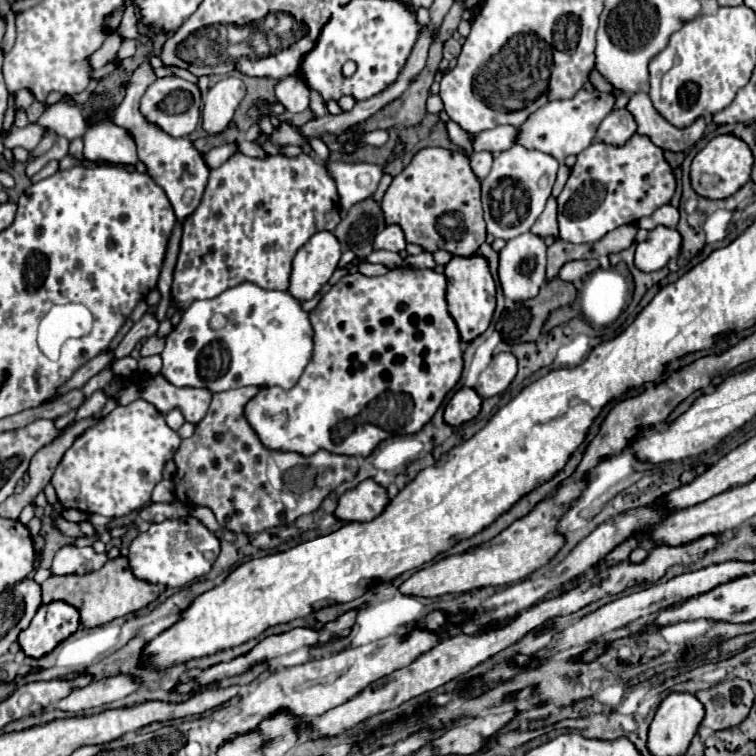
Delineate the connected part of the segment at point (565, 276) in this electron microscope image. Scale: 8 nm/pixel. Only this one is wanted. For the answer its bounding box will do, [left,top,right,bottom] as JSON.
[559,260,599,282]

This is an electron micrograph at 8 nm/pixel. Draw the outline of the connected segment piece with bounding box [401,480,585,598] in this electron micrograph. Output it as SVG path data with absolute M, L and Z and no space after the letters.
M567 480L567 484L551 500L537 504L537 508L529 516L513 522L507 530L503 530L493 540L489 540L481 546L475 546L463 554L447 556L427 568L415 572L409 580L405 580L401 584L401 592L409 594L409 596L435 598L435 596L443 596L447 592L469 592L469 590L477 590L477 588L485 588L485 586L515 584L515 582L527 578L531 572L545 566L555 556L555 552L563 546L563 536L553 532L555 520L559 520L559 516L569 508L569 504L581 496L583 488L585 488L583 482Z

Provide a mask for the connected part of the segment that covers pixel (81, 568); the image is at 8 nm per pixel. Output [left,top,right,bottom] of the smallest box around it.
[51,546,107,574]

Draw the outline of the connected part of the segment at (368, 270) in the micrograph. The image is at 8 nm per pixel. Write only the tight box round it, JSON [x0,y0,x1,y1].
[359,262,389,276]

